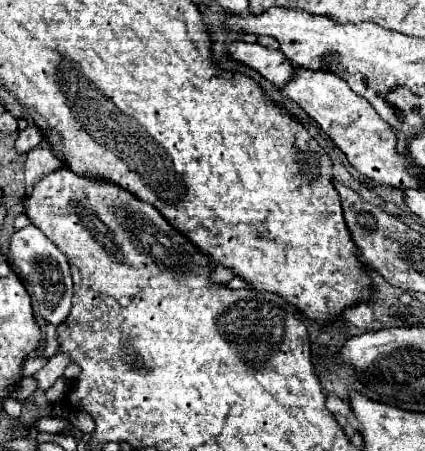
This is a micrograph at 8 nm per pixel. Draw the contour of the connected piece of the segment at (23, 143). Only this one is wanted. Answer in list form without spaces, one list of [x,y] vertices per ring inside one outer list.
[[[28,125],[24,131],[20,131],[18,139],[16,139],[16,147],[18,151],[22,153],[28,153],[30,149],[38,147],[42,141],[42,135],[40,135],[40,129],[36,125]]]

